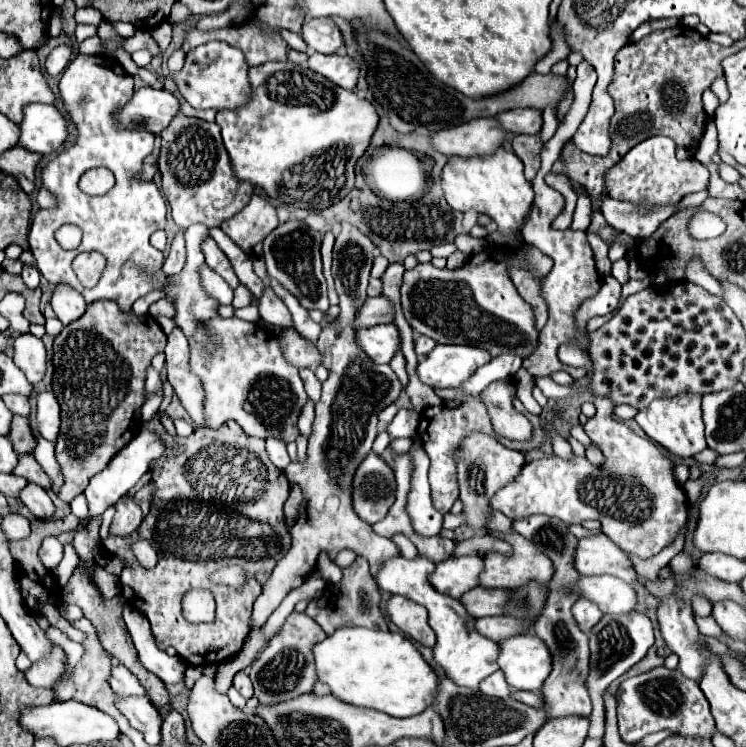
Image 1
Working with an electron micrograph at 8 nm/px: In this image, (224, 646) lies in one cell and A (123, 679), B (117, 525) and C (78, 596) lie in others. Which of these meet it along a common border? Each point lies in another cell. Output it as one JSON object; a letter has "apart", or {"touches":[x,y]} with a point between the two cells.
{"A":"apart","B":{"touches":[138,526]},"C":{"touches":[124,598]}}

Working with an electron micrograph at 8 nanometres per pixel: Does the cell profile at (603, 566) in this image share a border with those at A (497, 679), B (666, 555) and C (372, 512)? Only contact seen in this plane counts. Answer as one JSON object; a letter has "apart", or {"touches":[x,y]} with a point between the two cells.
{"A":"apart","B":{"touches":[633,566]},"C":"apart"}

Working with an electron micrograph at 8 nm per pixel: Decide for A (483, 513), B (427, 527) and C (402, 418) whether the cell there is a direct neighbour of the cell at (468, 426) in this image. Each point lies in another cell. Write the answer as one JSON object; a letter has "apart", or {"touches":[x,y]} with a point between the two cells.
{"A":{"touches":[459,450]},"B":{"touches":[428,481]},"C":{"touches":[418,424]}}

